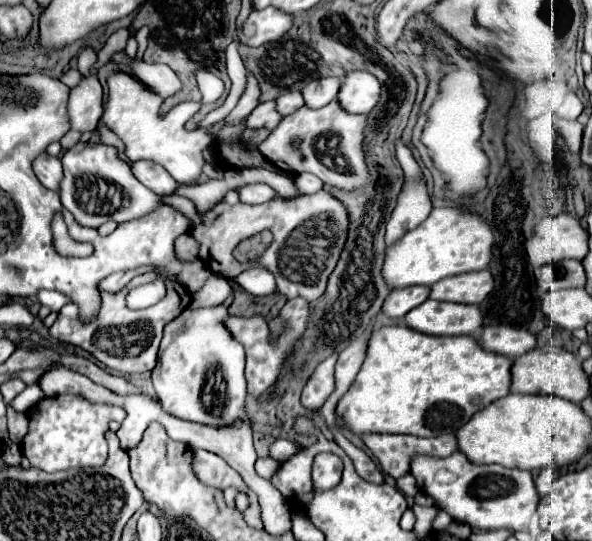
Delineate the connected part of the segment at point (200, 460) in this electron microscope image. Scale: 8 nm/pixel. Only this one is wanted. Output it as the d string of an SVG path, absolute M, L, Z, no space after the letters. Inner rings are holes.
M195 450L193 458L193 470L201 482L207 482L209 486L217 488L237 487L243 494L243 478L239 472L235 472L221 456L207 452L207 450Z

